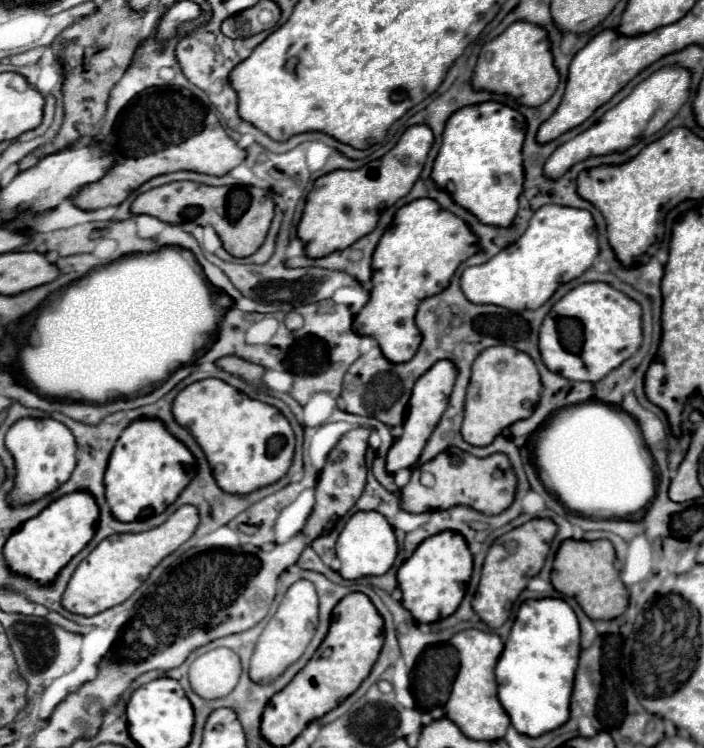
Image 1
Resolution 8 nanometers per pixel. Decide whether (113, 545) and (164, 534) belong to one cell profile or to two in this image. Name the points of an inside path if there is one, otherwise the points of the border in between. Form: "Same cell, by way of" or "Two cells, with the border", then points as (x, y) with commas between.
Same cell, by way of (138, 540)

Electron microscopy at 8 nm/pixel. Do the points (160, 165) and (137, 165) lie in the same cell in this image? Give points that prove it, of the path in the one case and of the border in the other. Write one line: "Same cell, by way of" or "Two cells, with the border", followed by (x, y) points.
Same cell, by way of (149, 169)

